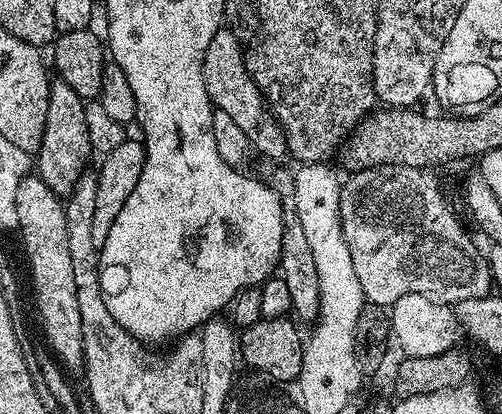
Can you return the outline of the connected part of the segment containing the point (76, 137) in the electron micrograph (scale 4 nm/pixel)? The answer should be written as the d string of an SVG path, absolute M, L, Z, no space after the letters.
M61 79L50 82L50 106L46 130L36 154L36 173L55 195L63 199L69 197L76 187L82 173L87 172L86 165L92 158L90 140L88 139L88 123L86 122L86 101L68 83Z

